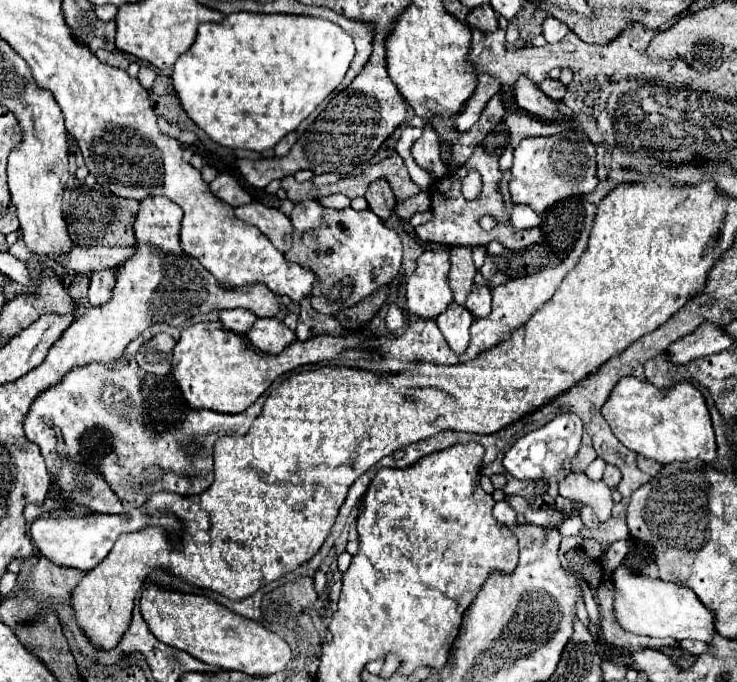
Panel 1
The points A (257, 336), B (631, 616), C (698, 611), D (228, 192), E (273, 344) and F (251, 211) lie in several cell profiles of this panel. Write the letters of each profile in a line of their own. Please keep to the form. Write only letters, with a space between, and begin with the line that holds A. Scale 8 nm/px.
A E
B C
D
F

